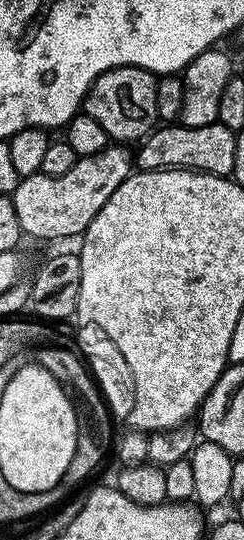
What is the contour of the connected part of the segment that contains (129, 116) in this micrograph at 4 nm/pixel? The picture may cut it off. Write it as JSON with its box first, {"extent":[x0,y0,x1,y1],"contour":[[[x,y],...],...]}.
{"extent":[84,67,159,145],"contour":[[[117,67],[108,69],[90,86],[84,100],[85,114],[92,117],[104,129],[107,140],[117,141],[122,145],[141,141],[155,130],[159,122],[156,113],[156,85],[158,79],[139,67]]]}

